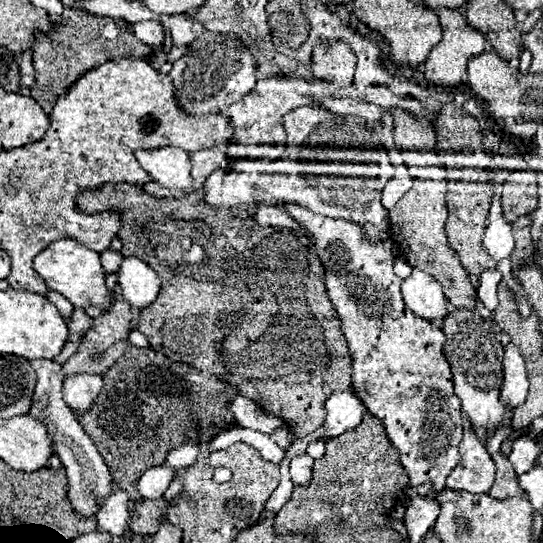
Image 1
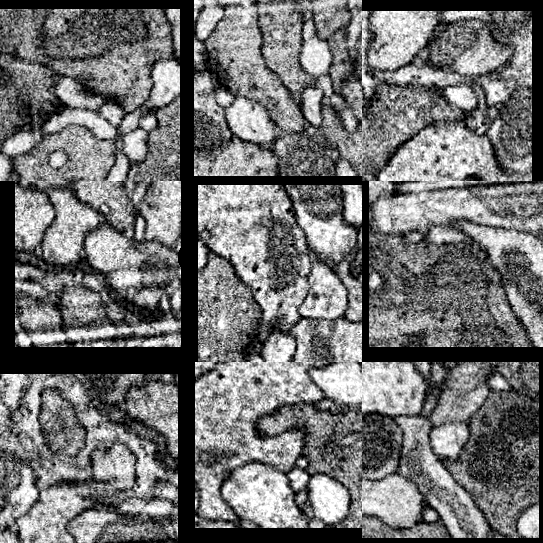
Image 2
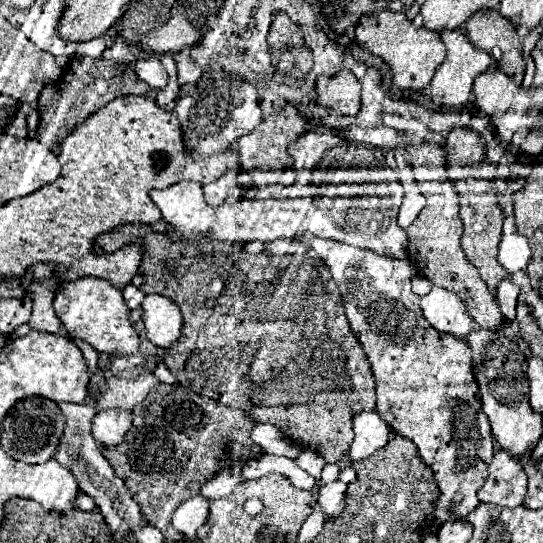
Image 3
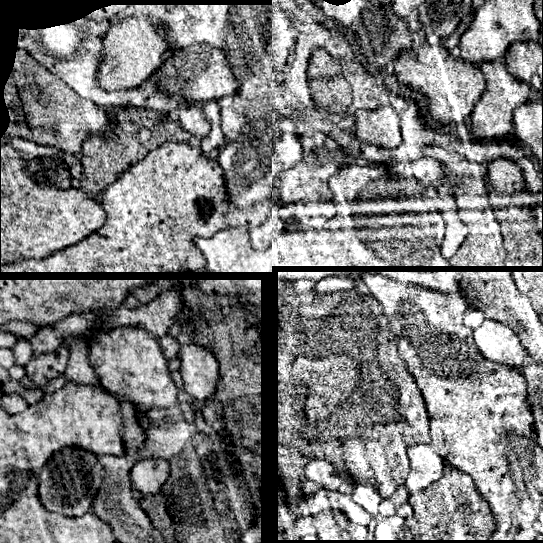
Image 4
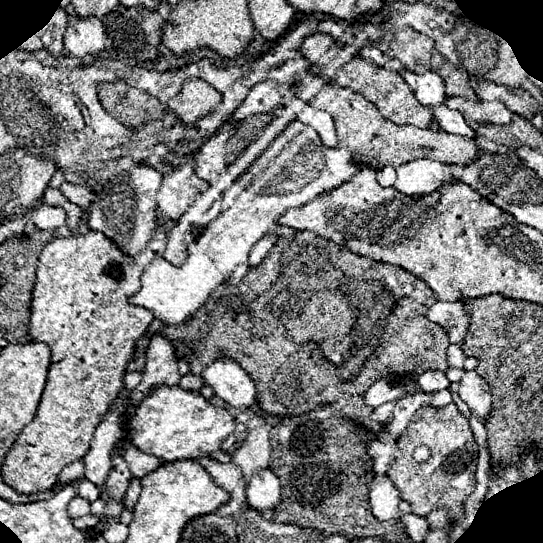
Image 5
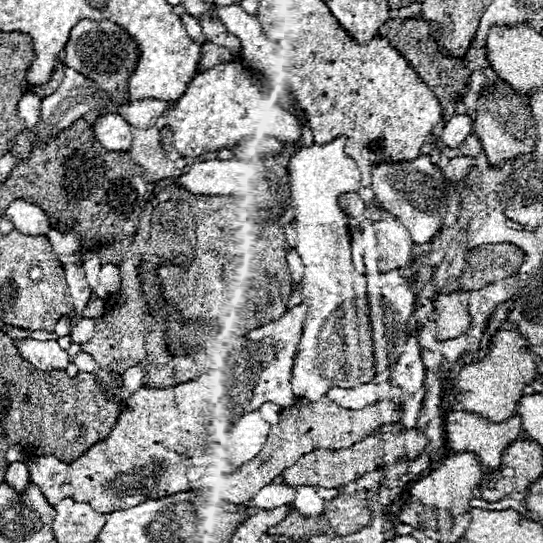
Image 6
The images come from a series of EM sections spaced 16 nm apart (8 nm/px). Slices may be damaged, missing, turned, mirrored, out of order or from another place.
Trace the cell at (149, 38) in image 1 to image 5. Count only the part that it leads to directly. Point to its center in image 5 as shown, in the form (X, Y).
(44, 216)

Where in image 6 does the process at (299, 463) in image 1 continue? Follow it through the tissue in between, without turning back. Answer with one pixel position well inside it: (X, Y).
(45, 356)

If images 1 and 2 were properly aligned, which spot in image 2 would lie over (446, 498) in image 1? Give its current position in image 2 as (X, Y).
(302, 329)

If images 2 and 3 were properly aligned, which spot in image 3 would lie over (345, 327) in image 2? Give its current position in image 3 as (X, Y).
(524, 515)

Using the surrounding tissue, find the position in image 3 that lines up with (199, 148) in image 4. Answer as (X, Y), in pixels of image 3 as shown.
(156, 101)

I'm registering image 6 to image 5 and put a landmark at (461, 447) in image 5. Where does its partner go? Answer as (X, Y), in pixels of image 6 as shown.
(13, 309)

